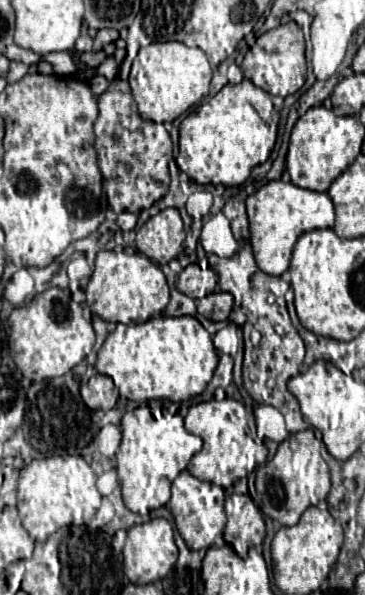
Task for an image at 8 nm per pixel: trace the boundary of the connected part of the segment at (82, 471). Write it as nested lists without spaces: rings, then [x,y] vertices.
[[[62,455],[34,459],[20,469],[18,479],[18,513],[24,529],[34,541],[46,541],[64,525],[90,523],[100,507],[102,495],[96,489],[96,475],[80,455]]]

